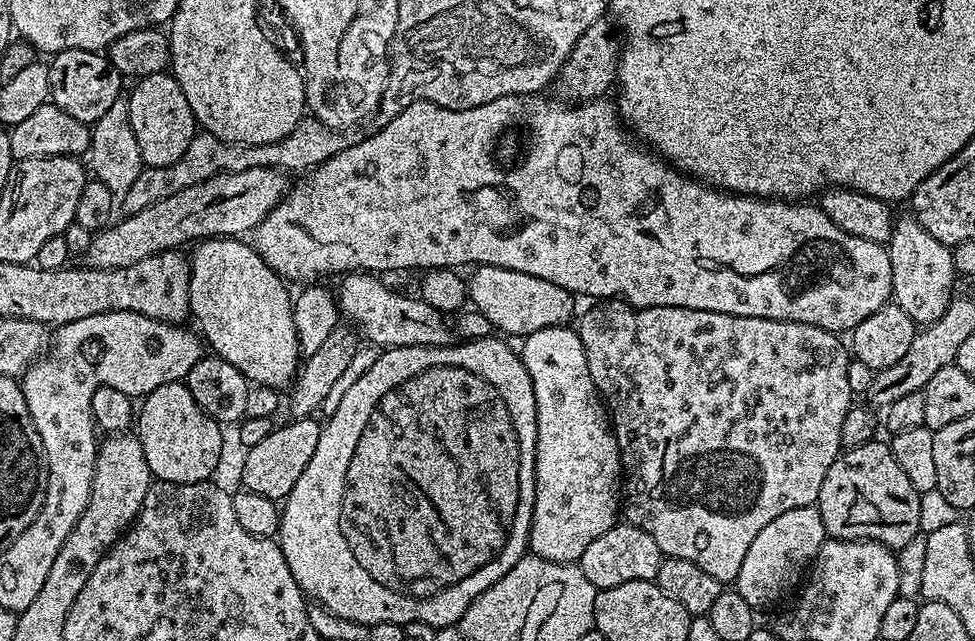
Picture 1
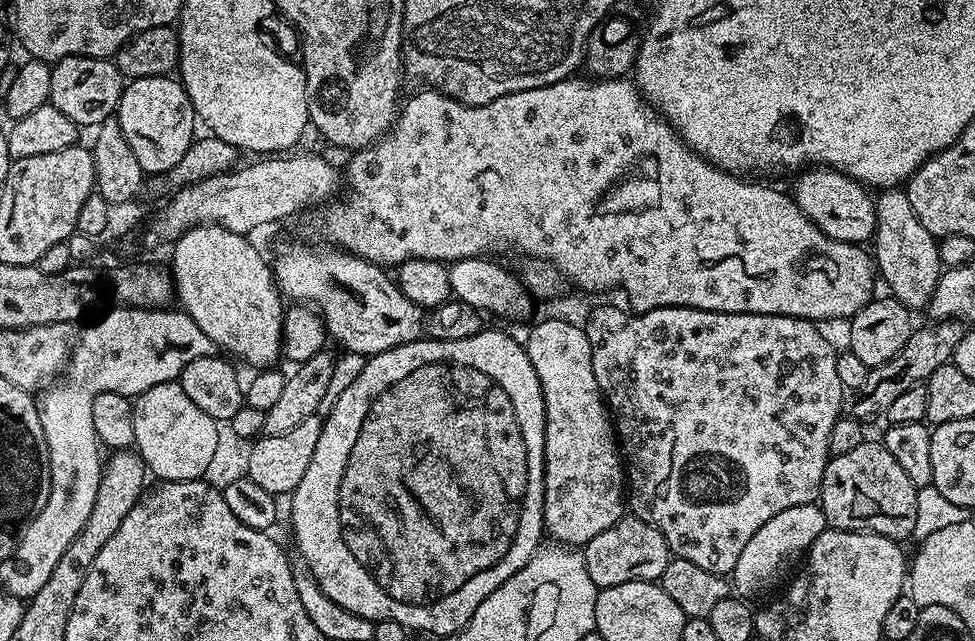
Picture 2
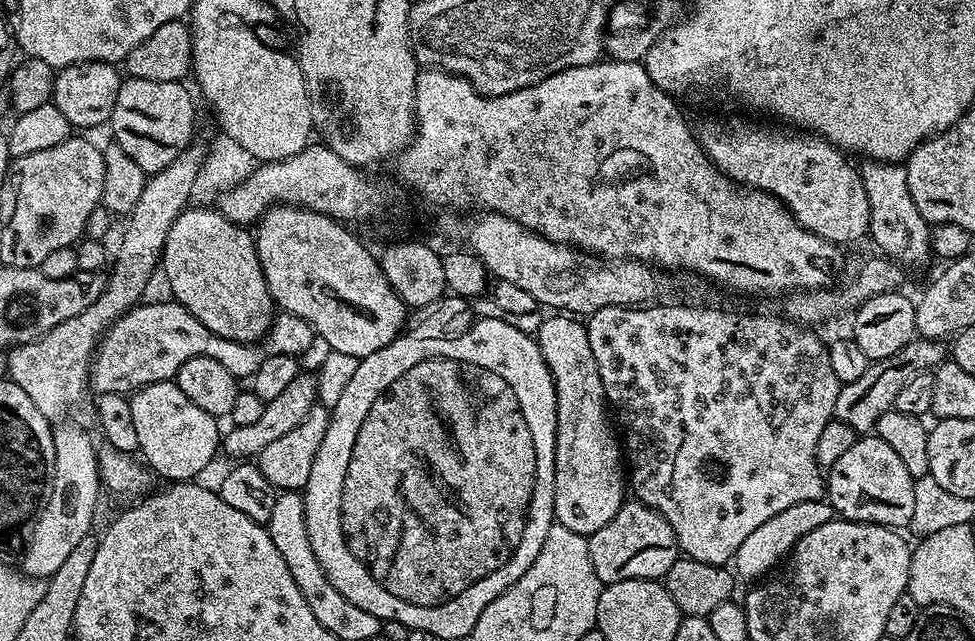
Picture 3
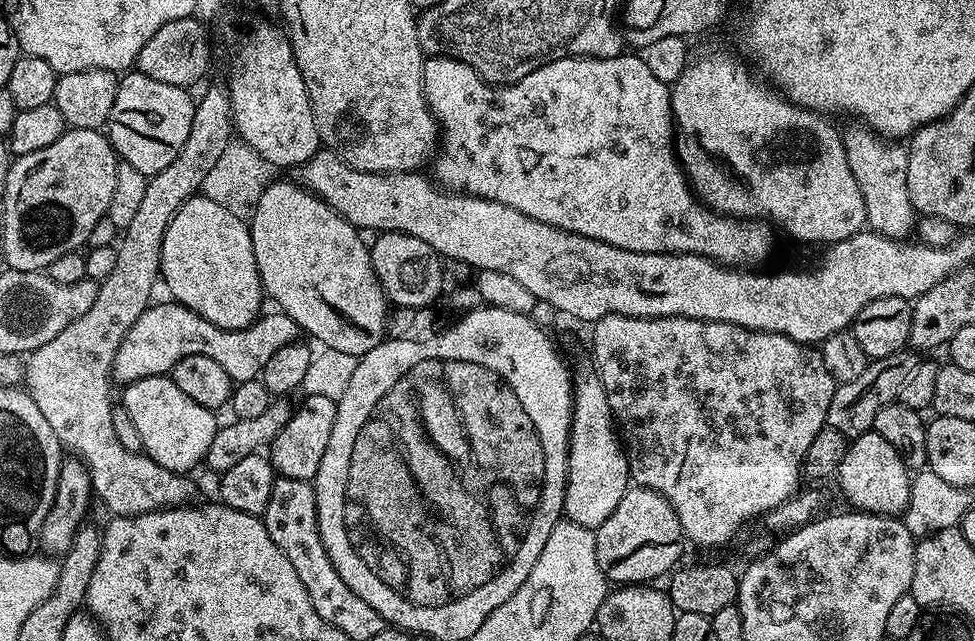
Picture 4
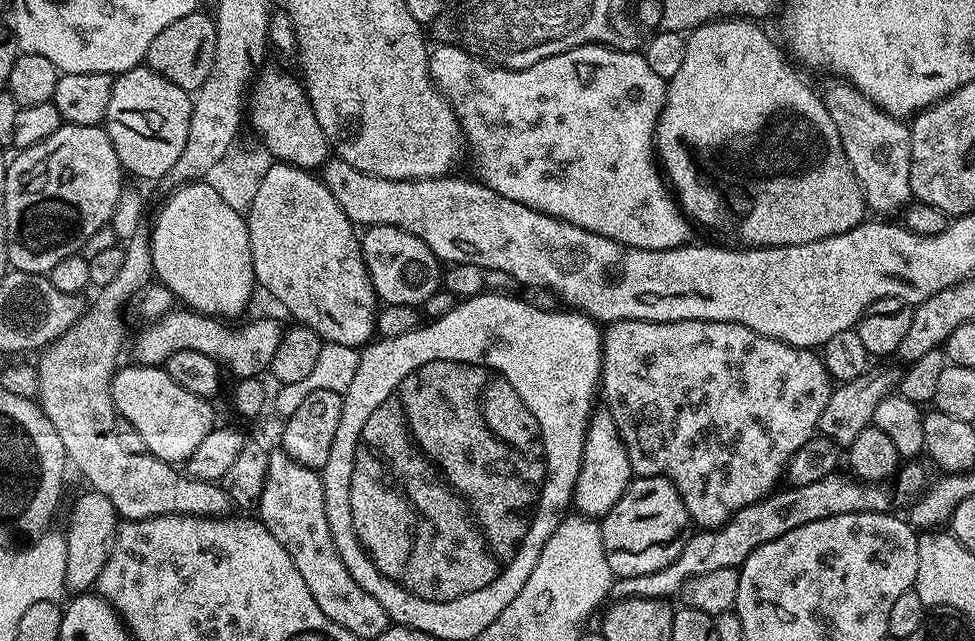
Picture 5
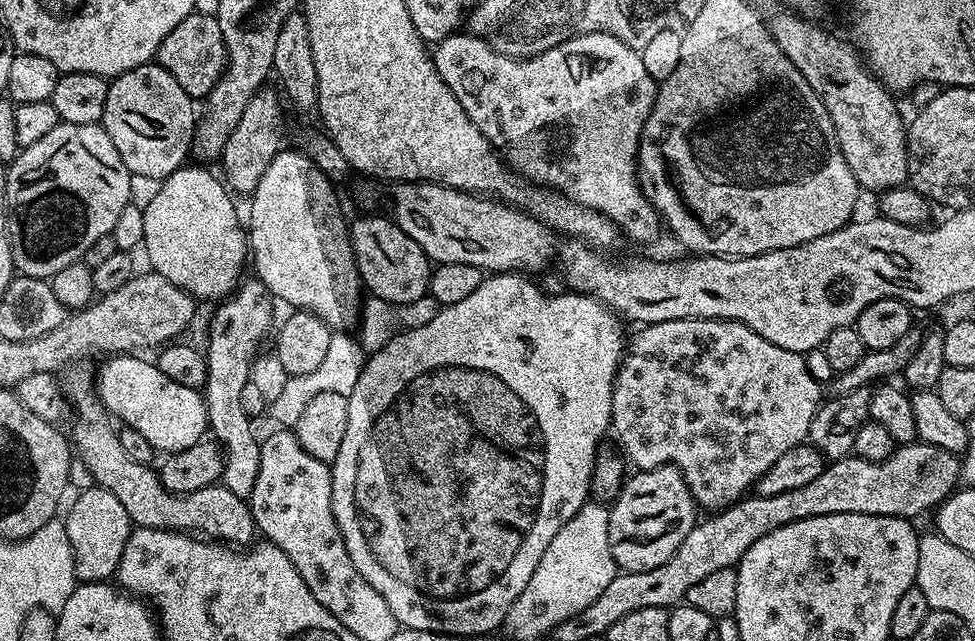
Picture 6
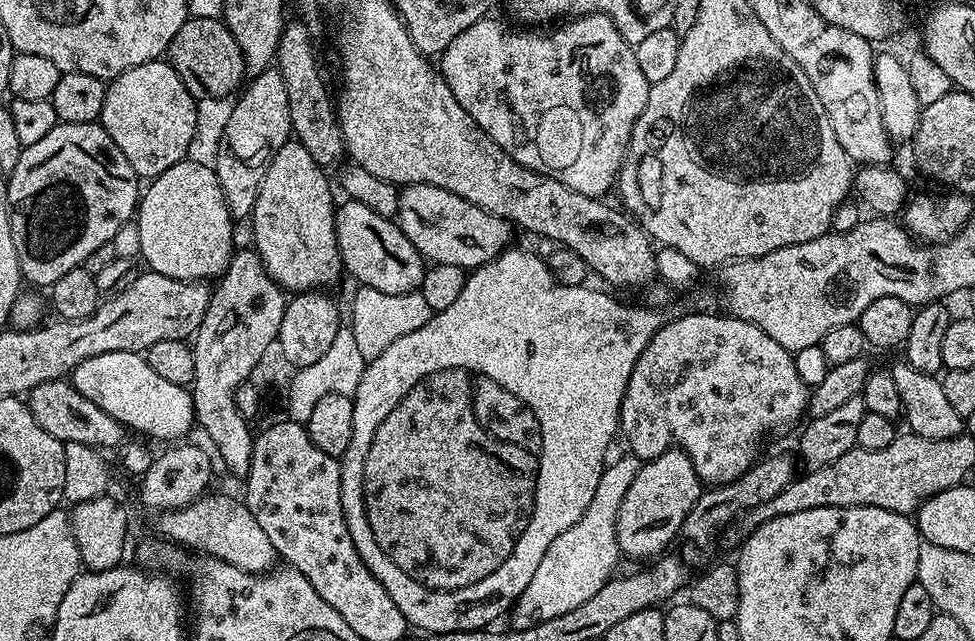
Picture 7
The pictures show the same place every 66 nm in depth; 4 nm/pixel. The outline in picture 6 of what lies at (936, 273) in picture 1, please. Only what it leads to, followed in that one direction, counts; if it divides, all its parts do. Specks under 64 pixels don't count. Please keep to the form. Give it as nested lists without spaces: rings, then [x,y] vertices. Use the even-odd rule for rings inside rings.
[[[779,10],[766,23],[772,29],[772,36],[778,42],[782,54],[798,66],[798,74],[810,82],[810,90],[818,94],[822,106],[826,106],[826,114],[830,114],[830,122],[834,122],[834,134],[838,138],[838,146],[842,150],[842,158],[846,158],[846,166],[860,183],[861,189],[868,188],[873,194],[879,194],[886,188],[898,188],[908,184],[908,134],[906,120],[900,117],[896,109],[893,93],[885,88],[870,71],[861,53],[851,43],[839,40],[828,32],[823,32],[819,23],[797,16],[789,10]]]

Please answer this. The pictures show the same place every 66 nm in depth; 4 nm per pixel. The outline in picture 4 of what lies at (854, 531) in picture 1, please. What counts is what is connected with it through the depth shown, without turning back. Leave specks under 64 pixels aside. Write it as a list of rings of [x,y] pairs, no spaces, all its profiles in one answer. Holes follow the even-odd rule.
[[[863,432],[849,443],[846,458],[837,470],[835,479],[840,480],[840,492],[849,500],[853,509],[873,512],[879,516],[899,517],[908,508],[908,499],[914,487],[908,481],[910,470],[898,458],[898,450],[877,432]]]

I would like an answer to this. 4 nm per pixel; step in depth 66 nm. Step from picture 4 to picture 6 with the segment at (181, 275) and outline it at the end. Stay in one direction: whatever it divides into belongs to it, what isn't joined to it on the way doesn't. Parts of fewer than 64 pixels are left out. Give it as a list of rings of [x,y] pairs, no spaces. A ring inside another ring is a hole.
[[[185,166],[179,168],[174,174],[170,174],[165,180],[159,181],[156,193],[149,198],[148,204],[143,205],[144,210],[144,242],[142,245],[142,252],[148,255],[148,260],[150,263],[151,271],[162,275],[163,278],[168,278],[170,282],[175,284],[175,286],[180,287],[182,290],[186,291],[195,298],[197,301],[202,302],[202,300],[212,300],[211,302],[219,302],[232,295],[236,290],[237,284],[240,283],[242,277],[245,275],[244,264],[246,268],[246,261],[250,256],[250,245],[248,243],[248,237],[246,235],[245,225],[242,223],[242,216],[236,213],[236,204],[232,199],[234,199],[233,193],[229,191],[226,187],[225,181],[221,179],[219,175],[216,176],[212,172],[207,172],[207,167],[196,166],[200,168],[191,168],[191,166]]]

